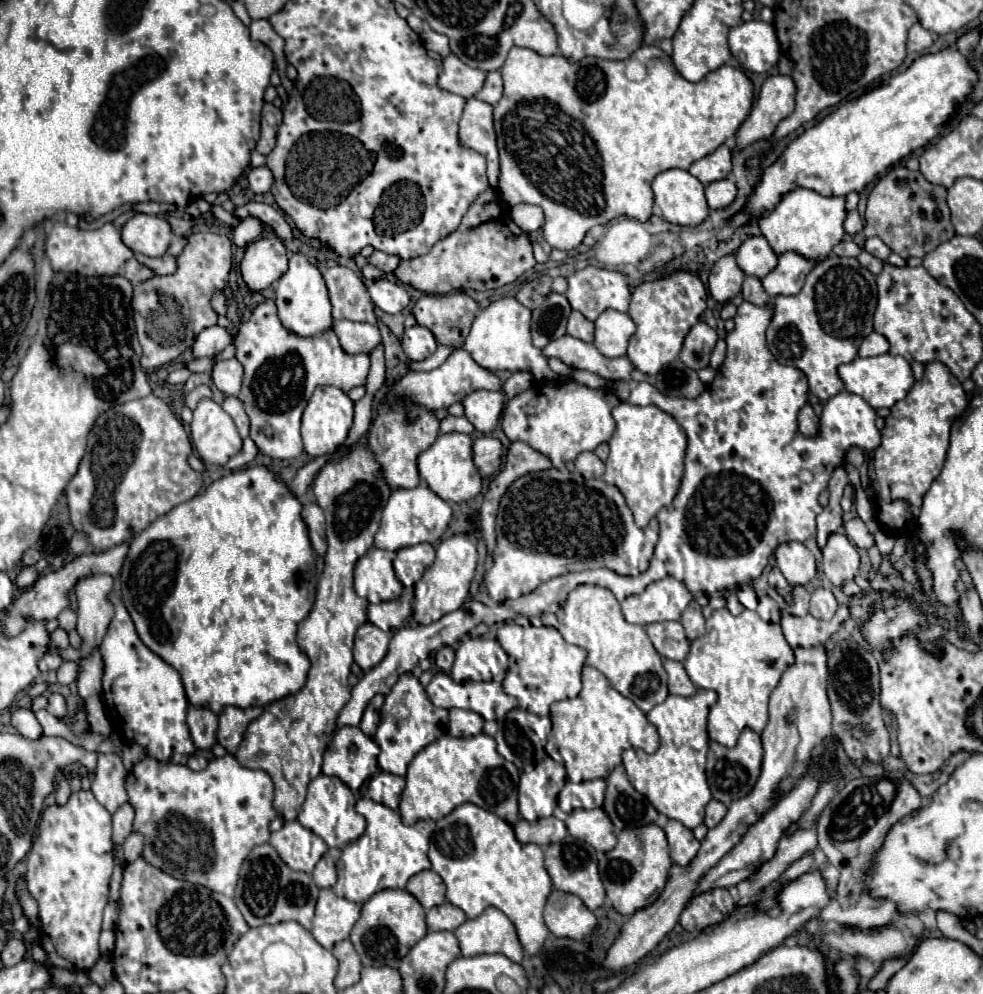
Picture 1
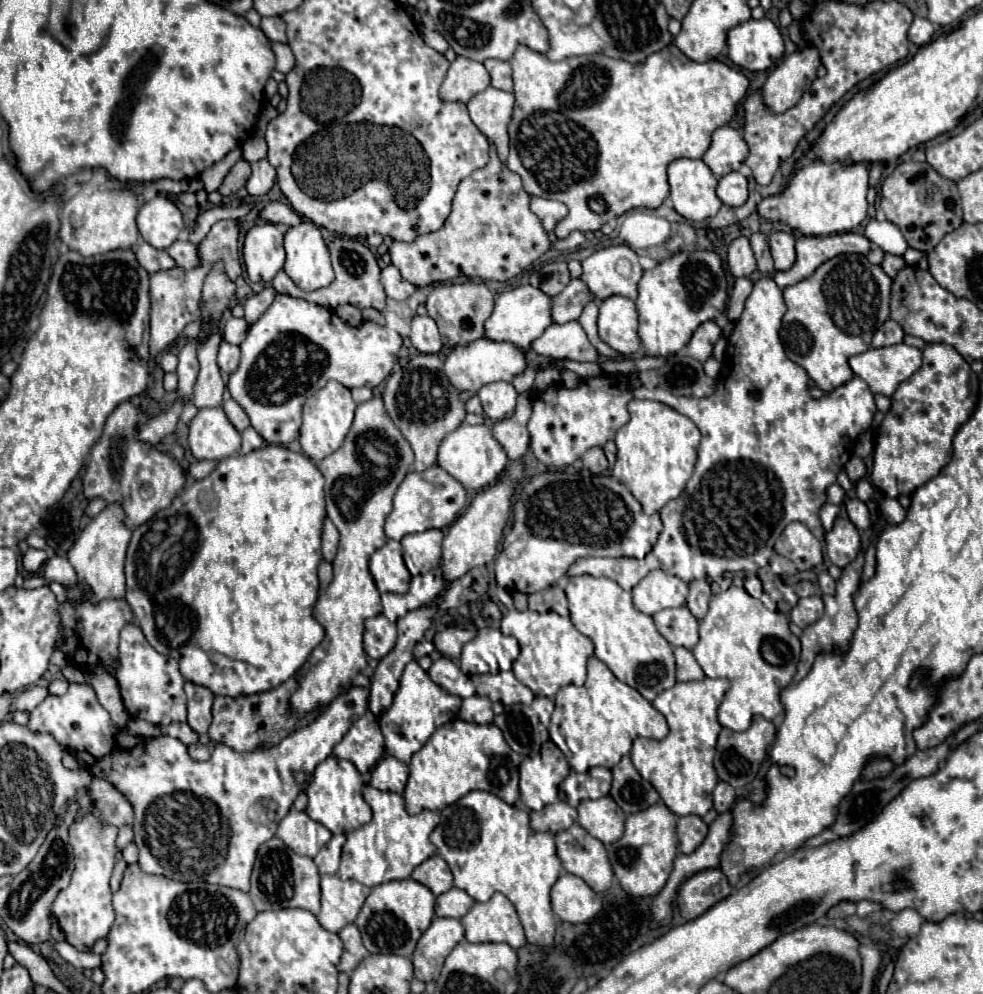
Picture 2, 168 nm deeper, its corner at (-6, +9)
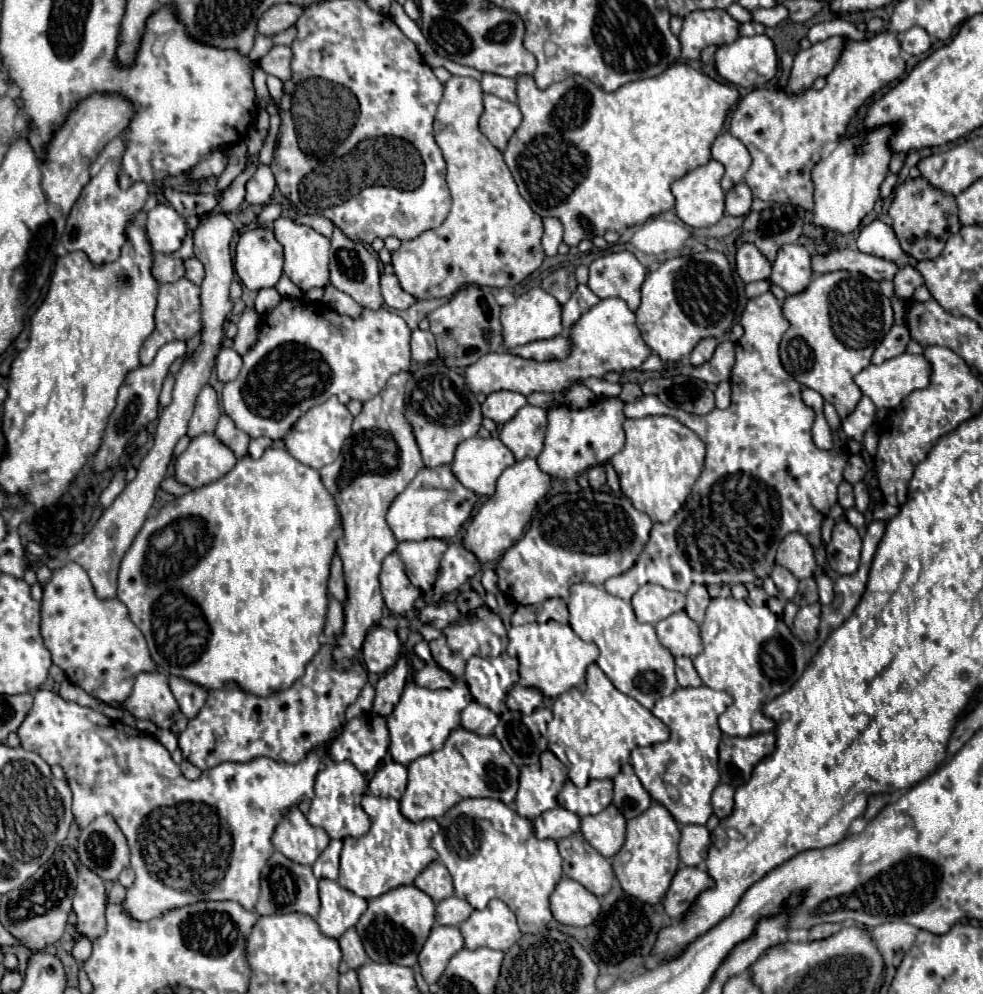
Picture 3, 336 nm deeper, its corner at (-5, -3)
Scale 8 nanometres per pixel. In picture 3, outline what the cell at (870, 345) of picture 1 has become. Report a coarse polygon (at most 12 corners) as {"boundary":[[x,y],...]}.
{"boundary":[[893,326],[873,354],[873,364],[901,356],[911,340],[907,326]]}

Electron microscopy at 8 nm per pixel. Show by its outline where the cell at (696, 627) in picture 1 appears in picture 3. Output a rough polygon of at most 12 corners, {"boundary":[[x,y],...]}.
{"boundary":[[703,584],[687,592],[685,612],[697,624],[703,622],[711,598]]}

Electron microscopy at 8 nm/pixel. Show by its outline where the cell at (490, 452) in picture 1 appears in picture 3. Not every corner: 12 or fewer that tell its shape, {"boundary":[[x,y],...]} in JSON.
{"boundary":[[523,406],[499,430],[515,454],[537,458],[545,442],[547,410]]}

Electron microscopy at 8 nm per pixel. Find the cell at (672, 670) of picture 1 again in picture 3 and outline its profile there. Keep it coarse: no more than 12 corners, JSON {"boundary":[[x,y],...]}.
{"boundary":[[675,658],[679,686],[703,684],[691,658]]}

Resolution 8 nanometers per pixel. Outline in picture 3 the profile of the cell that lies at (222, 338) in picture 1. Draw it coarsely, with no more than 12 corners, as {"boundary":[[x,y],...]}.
{"boundary":[[207,384],[189,420],[189,438],[215,432],[219,402]]}

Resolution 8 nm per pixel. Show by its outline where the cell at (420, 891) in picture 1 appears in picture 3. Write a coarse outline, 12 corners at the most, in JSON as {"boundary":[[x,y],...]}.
{"boundary":[[435,860],[415,886],[435,902],[453,896],[449,870]]}

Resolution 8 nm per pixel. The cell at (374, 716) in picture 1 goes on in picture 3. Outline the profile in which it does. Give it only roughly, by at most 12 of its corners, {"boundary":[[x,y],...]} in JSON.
{"boundary":[[405,658],[375,686],[373,712],[389,716],[401,698],[409,670]]}

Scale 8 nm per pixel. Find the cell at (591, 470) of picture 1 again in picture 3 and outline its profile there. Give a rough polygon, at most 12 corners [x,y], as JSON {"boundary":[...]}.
{"boundary":[[593,466],[587,478],[593,490],[605,484],[605,468]]}

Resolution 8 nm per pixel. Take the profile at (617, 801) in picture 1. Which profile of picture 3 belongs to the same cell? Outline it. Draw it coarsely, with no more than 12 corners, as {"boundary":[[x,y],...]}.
{"boundary":[[625,764],[613,778],[613,804],[627,818],[643,814],[651,796]]}

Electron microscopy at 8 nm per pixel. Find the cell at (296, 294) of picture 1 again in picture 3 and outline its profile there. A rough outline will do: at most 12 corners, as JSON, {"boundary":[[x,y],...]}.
{"boundary":[[279,216],[283,272],[303,292],[329,284],[329,238]]}

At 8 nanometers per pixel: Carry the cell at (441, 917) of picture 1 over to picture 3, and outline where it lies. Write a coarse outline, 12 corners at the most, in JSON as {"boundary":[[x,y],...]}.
{"boundary":[[451,896],[437,904],[435,920],[459,926],[473,908]]}

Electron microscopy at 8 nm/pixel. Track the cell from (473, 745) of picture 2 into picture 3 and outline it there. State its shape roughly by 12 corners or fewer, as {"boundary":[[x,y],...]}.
{"boundary":[[453,730],[413,760],[399,804],[411,822],[463,798],[511,804],[519,770],[497,738]]}

